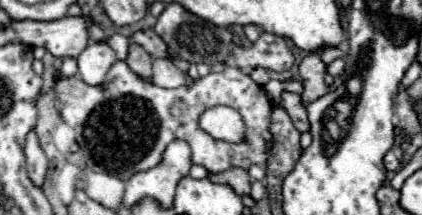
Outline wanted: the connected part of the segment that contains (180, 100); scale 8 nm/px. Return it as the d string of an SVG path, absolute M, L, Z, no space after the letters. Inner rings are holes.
M118 60L110 68L108 80L100 84L100 88L92 88L74 76L72 80L58 78L54 90L62 100L62 118L74 128L80 152L92 172L108 172L120 180L128 180L136 172L156 166L164 148L174 138L188 140L192 148L192 162L204 166L212 174L234 166L248 170L252 164L266 164L270 156L272 102L268 100L266 90L238 68L210 72L194 80L192 86L166 90L140 78L128 68L126 62ZM212 106L230 106L240 112L246 124L242 142L230 144L224 140L214 140L200 128L198 122L202 112Z

